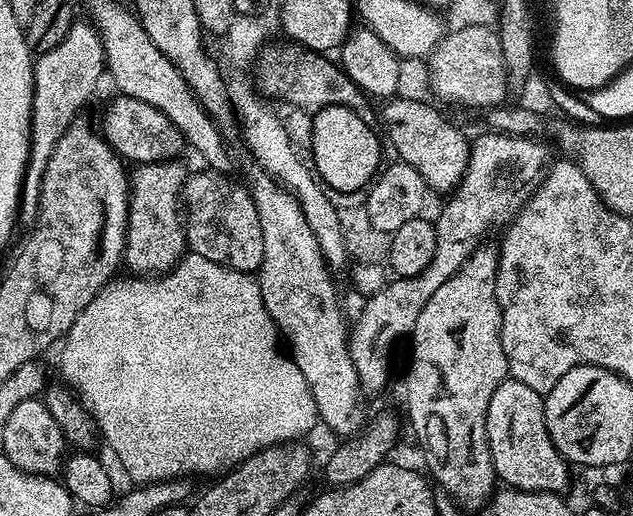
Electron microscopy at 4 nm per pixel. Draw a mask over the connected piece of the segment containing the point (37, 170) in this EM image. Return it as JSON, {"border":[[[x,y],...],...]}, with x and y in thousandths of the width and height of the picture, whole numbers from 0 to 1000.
{"border":[[[136,37],[118,39],[115,52],[107,60],[107,68],[101,68],[101,76],[95,76],[95,83],[90,91],[82,91],[82,99],[74,103],[58,105],[54,120],[54,182],[51,184],[51,231],[47,233],[47,306],[41,318],[41,337],[35,347],[35,378],[32,384],[32,413],[36,422],[52,424],[60,415],[60,388],[63,386],[63,355],[70,347],[70,324],[76,324],[76,308],[82,308],[82,291],[88,285],[88,277],[95,273],[95,262],[101,262],[101,254],[115,238],[115,234],[125,233],[130,209],[142,196],[142,186],[155,172],[155,155],[164,149],[164,136],[167,130],[167,101],[161,89],[161,78],[155,66],[153,56],[148,54],[147,47]]]}

